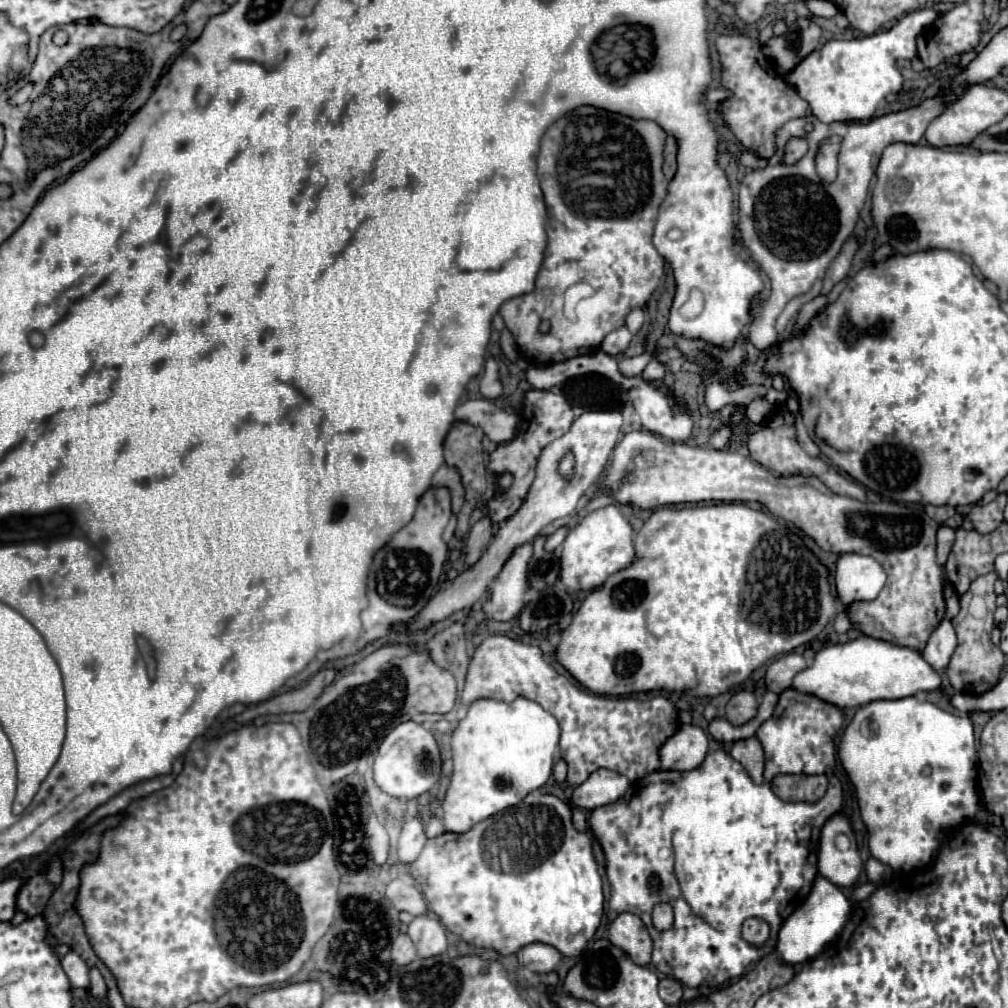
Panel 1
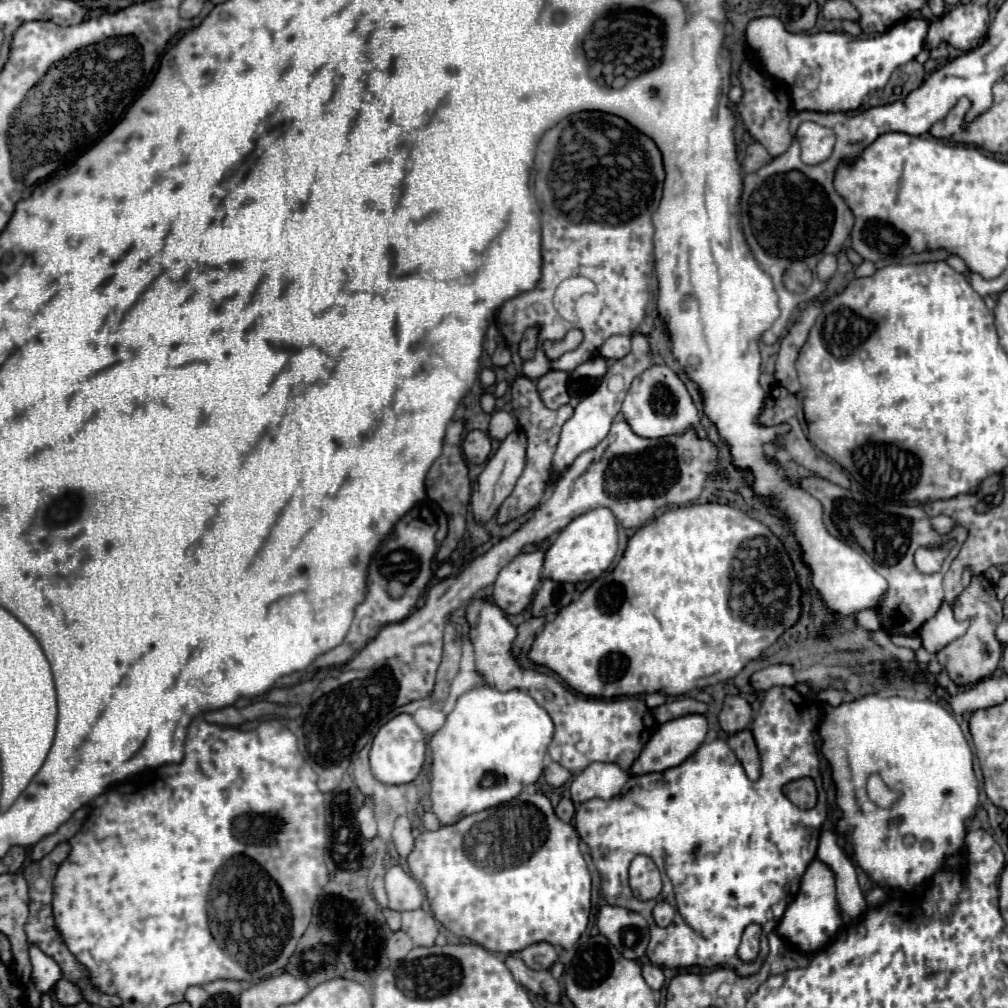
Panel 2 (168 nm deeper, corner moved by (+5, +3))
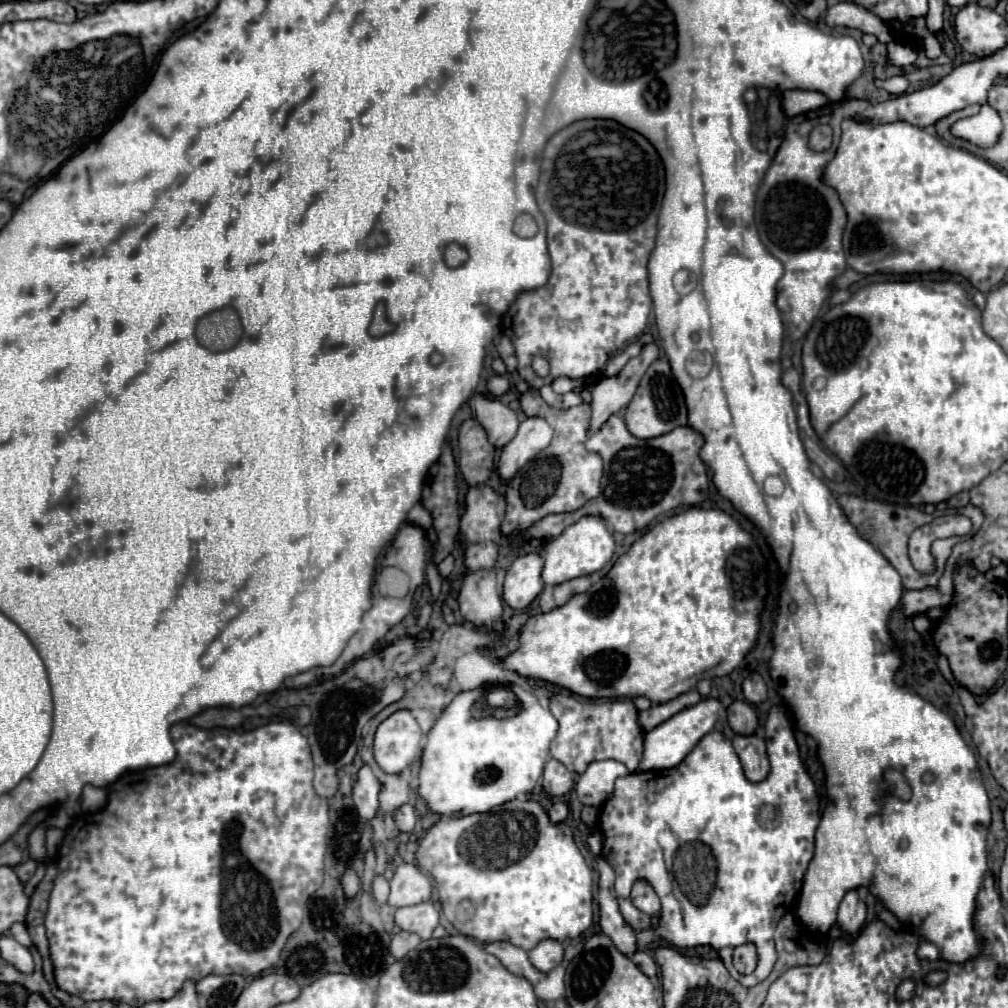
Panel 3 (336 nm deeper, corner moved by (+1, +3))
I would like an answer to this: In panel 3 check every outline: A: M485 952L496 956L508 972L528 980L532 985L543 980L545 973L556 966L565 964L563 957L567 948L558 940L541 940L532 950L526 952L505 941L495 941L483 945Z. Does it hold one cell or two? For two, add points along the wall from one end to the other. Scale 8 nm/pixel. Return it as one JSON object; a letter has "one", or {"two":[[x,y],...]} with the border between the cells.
{"A":{"two":[[528,951],[529,961],[544,973]]}}

